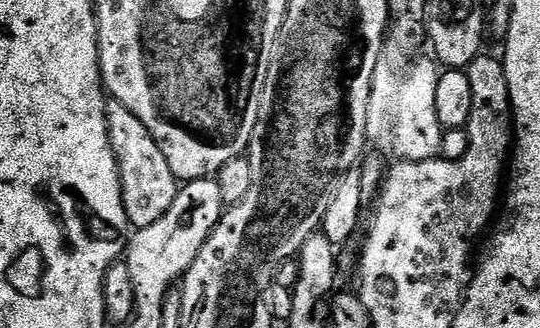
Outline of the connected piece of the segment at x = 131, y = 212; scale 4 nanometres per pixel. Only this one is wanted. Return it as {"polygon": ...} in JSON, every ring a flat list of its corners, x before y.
{"polygon":[[107,101,106,119,122,181,124,212,135,231,147,228,150,224,156,224,172,207,180,189,180,179,172,172,172,168,168,168,168,160,164,160,164,152,160,152,160,144,156,144,152,132,148,132,148,128,144,128,144,124,140,124,140,120,136,120,136,116,124,108,124,104]]}

